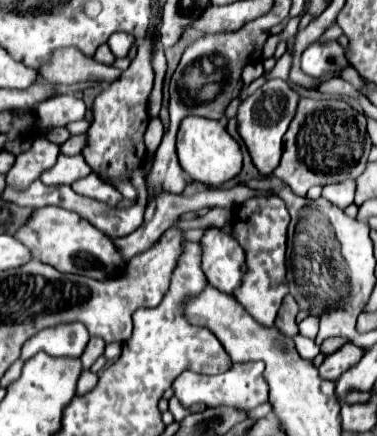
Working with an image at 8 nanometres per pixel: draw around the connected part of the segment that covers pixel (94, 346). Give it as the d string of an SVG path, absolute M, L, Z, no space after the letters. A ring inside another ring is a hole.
M91 338L89 344L87 344L87 348L85 348L85 352L81 354L83 368L89 370L91 364L93 364L101 354L103 354L103 350L105 350L105 342L103 342L103 340L97 340L97 338Z

